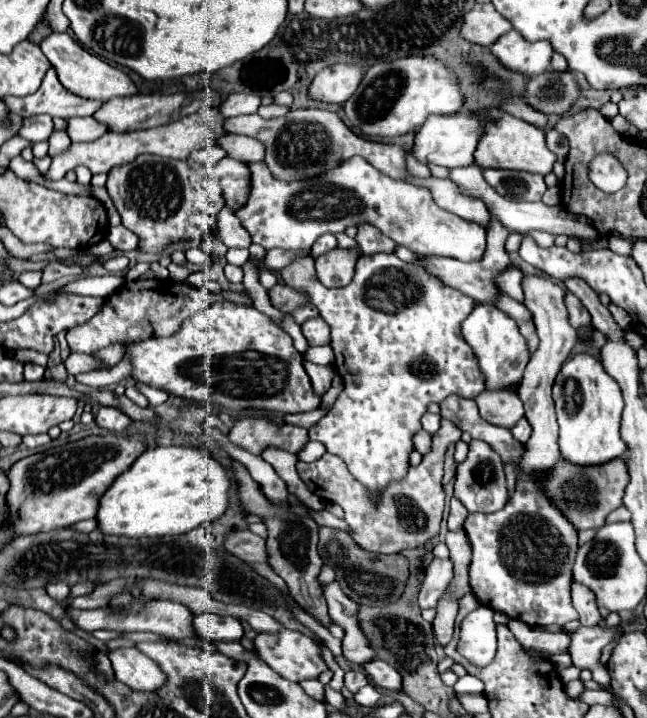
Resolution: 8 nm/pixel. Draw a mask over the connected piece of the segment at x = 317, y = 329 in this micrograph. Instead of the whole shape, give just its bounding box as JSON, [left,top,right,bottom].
[300,318,330,346]

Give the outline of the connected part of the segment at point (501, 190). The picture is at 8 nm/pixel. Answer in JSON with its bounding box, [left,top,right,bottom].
[484,170,546,202]

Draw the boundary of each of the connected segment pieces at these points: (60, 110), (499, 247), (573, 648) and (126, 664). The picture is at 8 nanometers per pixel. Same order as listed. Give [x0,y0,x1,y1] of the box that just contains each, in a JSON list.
[[4,68,102,120],[422,218,512,304],[568,626,616,686],[108,648,166,692]]

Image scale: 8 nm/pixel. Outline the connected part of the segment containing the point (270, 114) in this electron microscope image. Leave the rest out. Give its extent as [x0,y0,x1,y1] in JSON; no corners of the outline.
[258,104,290,118]

